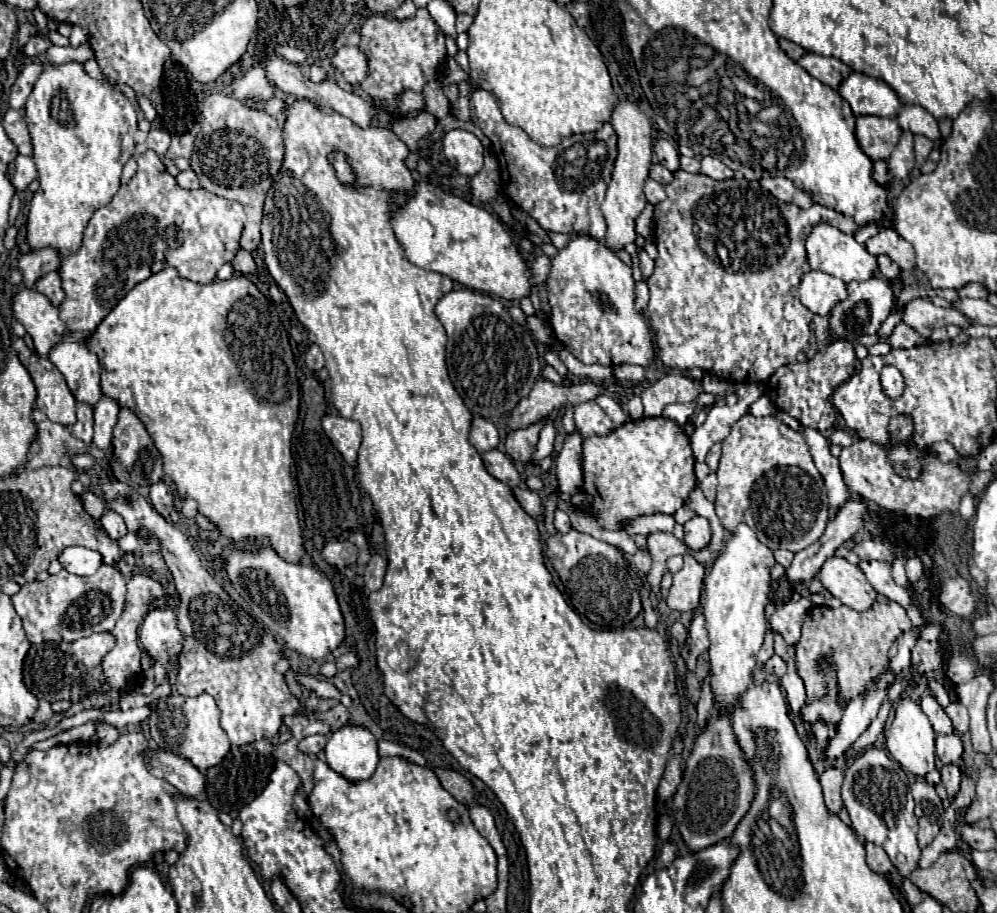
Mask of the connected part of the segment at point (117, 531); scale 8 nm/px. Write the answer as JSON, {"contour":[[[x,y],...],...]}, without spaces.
{"contour":[[[106,510],[106,512],[102,514],[100,522],[102,522],[104,530],[106,530],[114,540],[122,538],[122,536],[128,532],[128,530],[126,530],[126,524],[124,524],[124,520],[122,520],[122,516],[118,516],[114,510]]]}

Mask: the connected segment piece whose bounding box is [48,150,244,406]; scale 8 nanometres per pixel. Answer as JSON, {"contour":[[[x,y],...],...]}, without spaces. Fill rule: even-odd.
{"contour":[[[144,152],[138,158],[138,172],[136,176],[126,184],[120,186],[112,202],[104,208],[98,208],[94,216],[90,218],[82,246],[68,256],[62,256],[60,266],[60,278],[62,278],[62,290],[64,290],[64,302],[60,304],[60,320],[66,324],[66,332],[58,344],[52,346],[48,352],[48,360],[64,374],[68,388],[72,390],[74,398],[80,402],[86,402],[94,406],[100,392],[100,362],[98,356],[94,356],[88,350],[88,340],[96,332],[98,324],[114,310],[114,306],[142,280],[150,278],[152,274],[172,266],[178,270],[178,274],[186,280],[198,282],[198,284],[210,284],[216,278],[216,272],[222,268],[222,264],[230,262],[234,254],[240,250],[240,234],[244,224],[244,208],[238,202],[220,198],[216,194],[210,194],[202,188],[198,190],[184,190],[176,184],[174,176],[170,176],[162,164],[162,160],[154,152]]]}

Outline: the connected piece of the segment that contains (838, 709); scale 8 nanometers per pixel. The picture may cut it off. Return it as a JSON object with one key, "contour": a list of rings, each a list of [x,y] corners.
{"contour":[[[830,668],[828,670],[828,678],[830,678],[830,692],[826,698],[814,702],[814,704],[806,704],[802,714],[804,714],[804,720],[814,724],[818,720],[828,720],[832,724],[838,724],[840,716],[842,716],[842,706],[838,704],[838,698],[836,698],[836,674],[834,670]]]}

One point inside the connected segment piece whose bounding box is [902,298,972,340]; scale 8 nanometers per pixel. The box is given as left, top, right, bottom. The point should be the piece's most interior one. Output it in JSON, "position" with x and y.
{"position":[922,315]}

